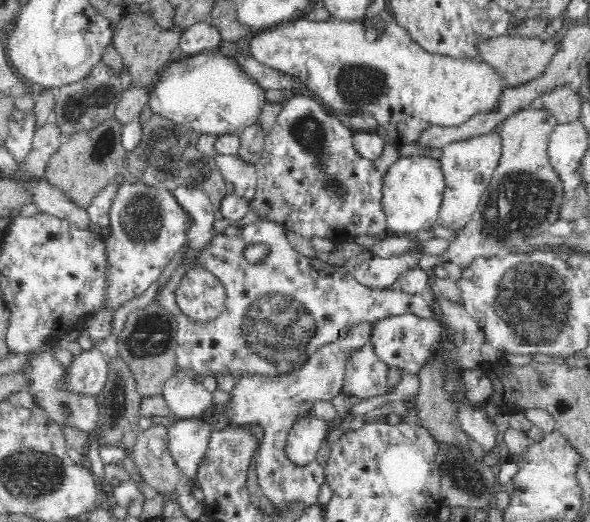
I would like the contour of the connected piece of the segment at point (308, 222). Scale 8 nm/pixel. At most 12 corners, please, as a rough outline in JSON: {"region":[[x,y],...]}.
{"region":[[294,95],[248,209],[303,239],[387,234],[354,130]]}

